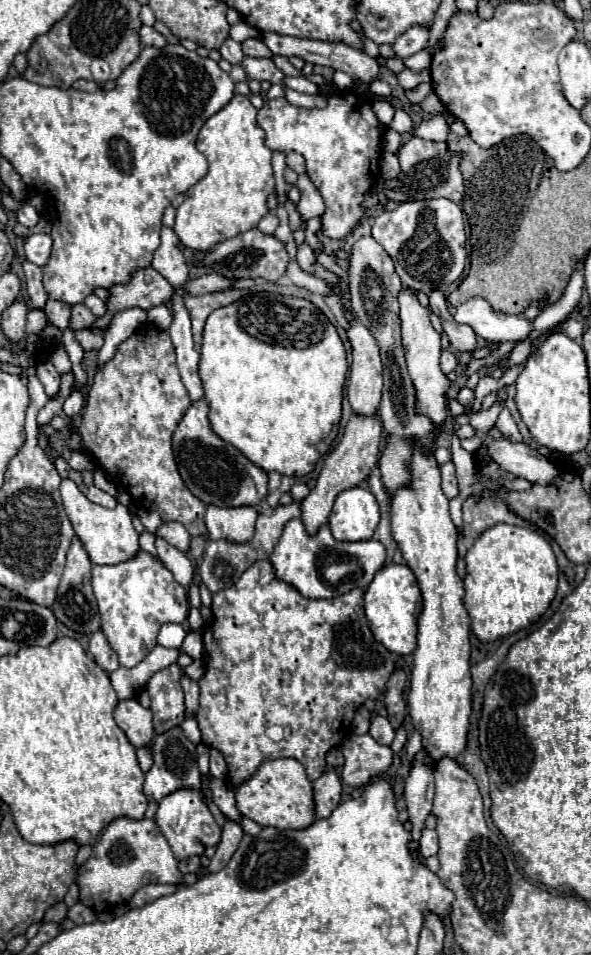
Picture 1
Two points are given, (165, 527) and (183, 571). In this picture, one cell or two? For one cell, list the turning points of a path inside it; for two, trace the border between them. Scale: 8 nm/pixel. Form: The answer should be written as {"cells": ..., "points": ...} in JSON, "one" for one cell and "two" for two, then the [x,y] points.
{"cells":"two","points":[[157,537],[164,538],[164,540],[166,540],[166,542],[169,542],[172,546],[174,546],[174,548],[177,548],[182,552],[188,553]]}

